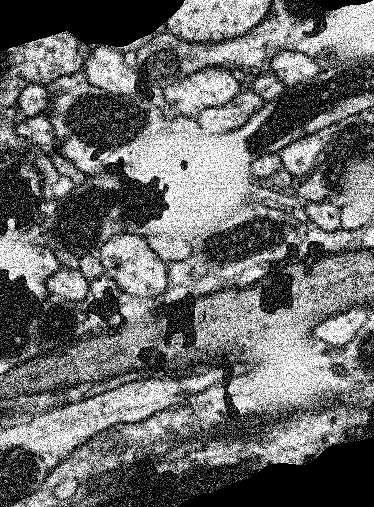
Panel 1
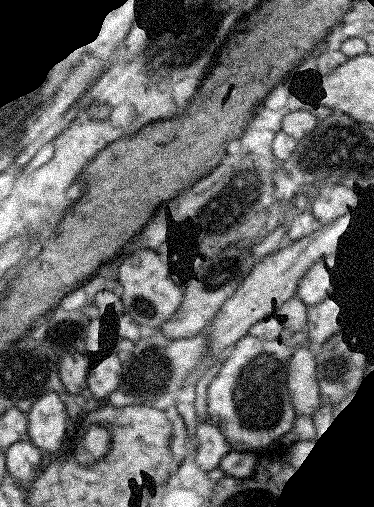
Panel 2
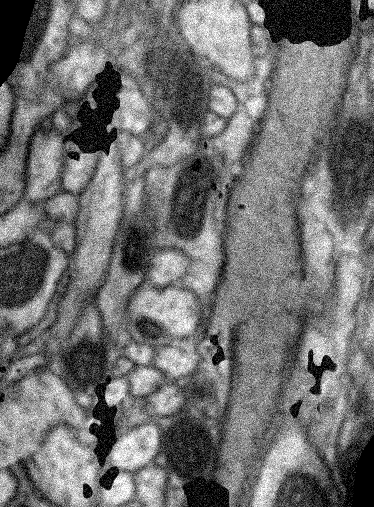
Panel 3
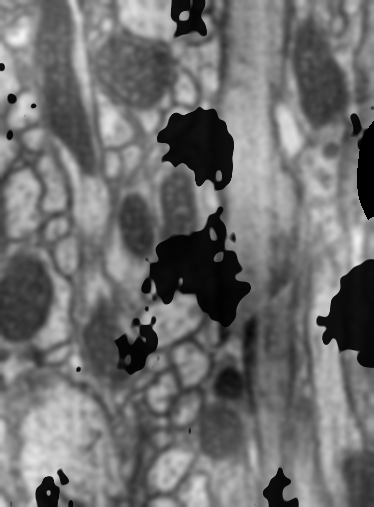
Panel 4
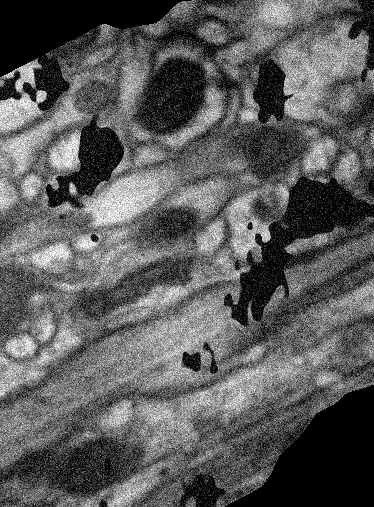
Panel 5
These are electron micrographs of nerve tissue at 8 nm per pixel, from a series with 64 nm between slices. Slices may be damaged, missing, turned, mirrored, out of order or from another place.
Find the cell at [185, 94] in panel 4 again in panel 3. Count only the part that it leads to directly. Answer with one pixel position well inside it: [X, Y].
[222, 103]

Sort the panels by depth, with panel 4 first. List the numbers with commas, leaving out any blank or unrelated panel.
4, 1, 5, 2, 3

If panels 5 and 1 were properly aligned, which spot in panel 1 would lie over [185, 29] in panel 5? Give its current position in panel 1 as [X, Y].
[47, 81]

